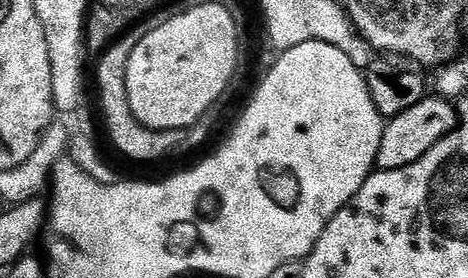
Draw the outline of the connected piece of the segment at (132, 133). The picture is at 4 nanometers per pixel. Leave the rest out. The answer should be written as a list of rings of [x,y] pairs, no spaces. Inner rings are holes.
[[[127,32],[111,45],[110,49],[101,55],[97,63],[97,70],[101,73],[102,94],[105,98],[107,113],[107,136],[109,145],[114,146],[126,158],[131,158],[134,162],[158,162],[161,158],[169,156],[173,150],[178,150],[186,142],[185,130],[153,130],[140,120],[132,112],[128,104],[128,84],[126,83],[126,73],[128,72],[128,60],[136,48],[139,35],[134,32]]]

